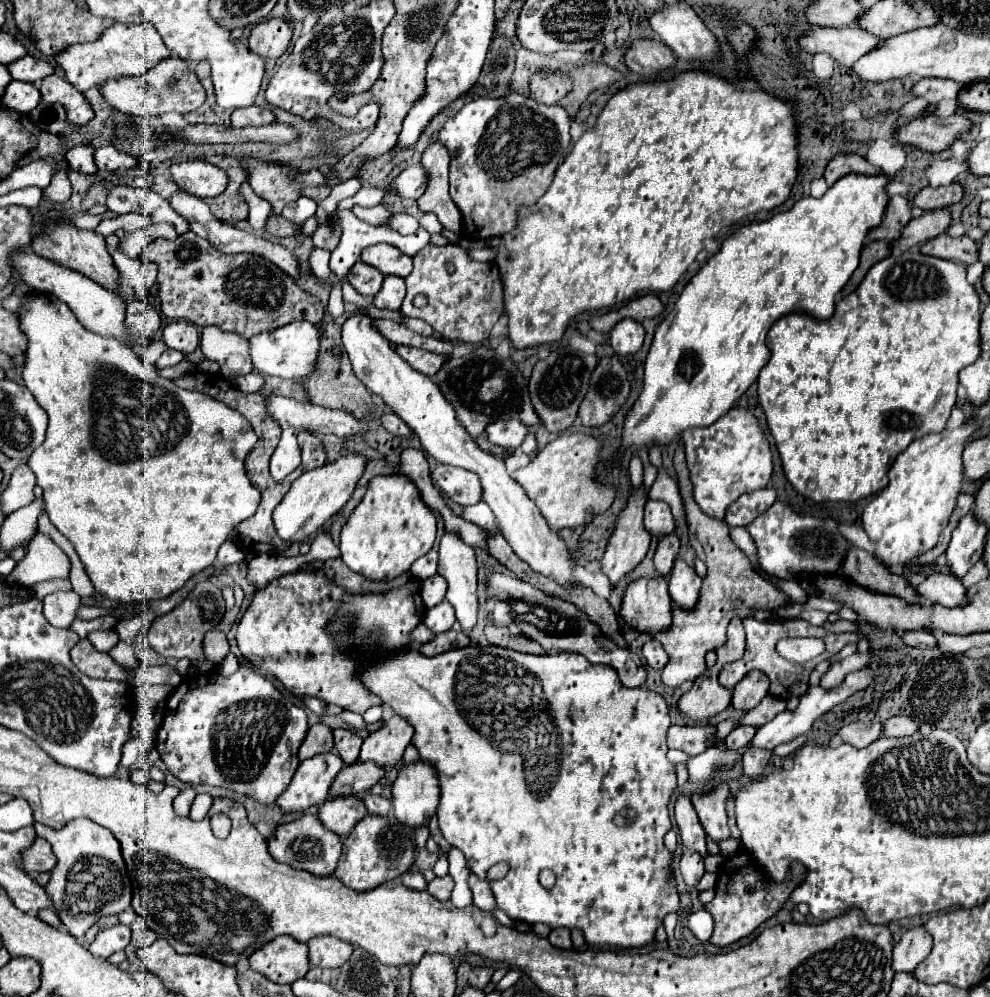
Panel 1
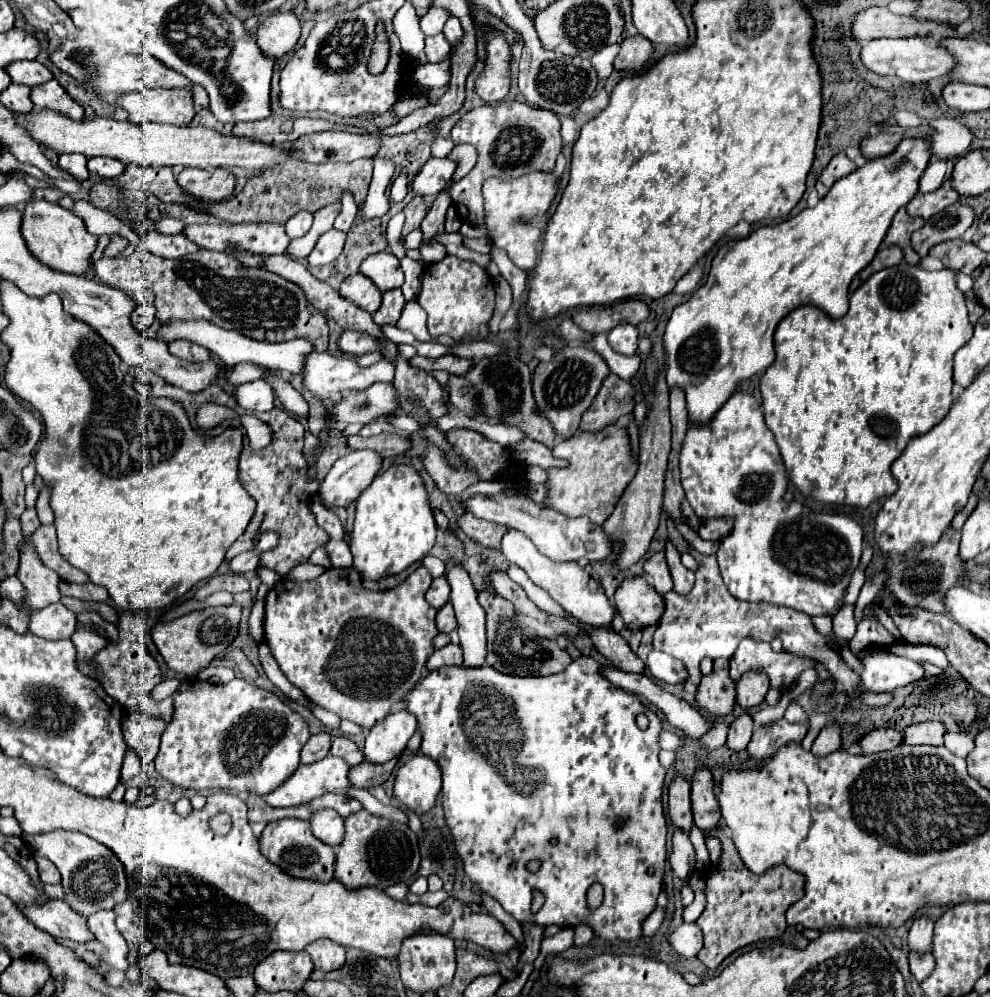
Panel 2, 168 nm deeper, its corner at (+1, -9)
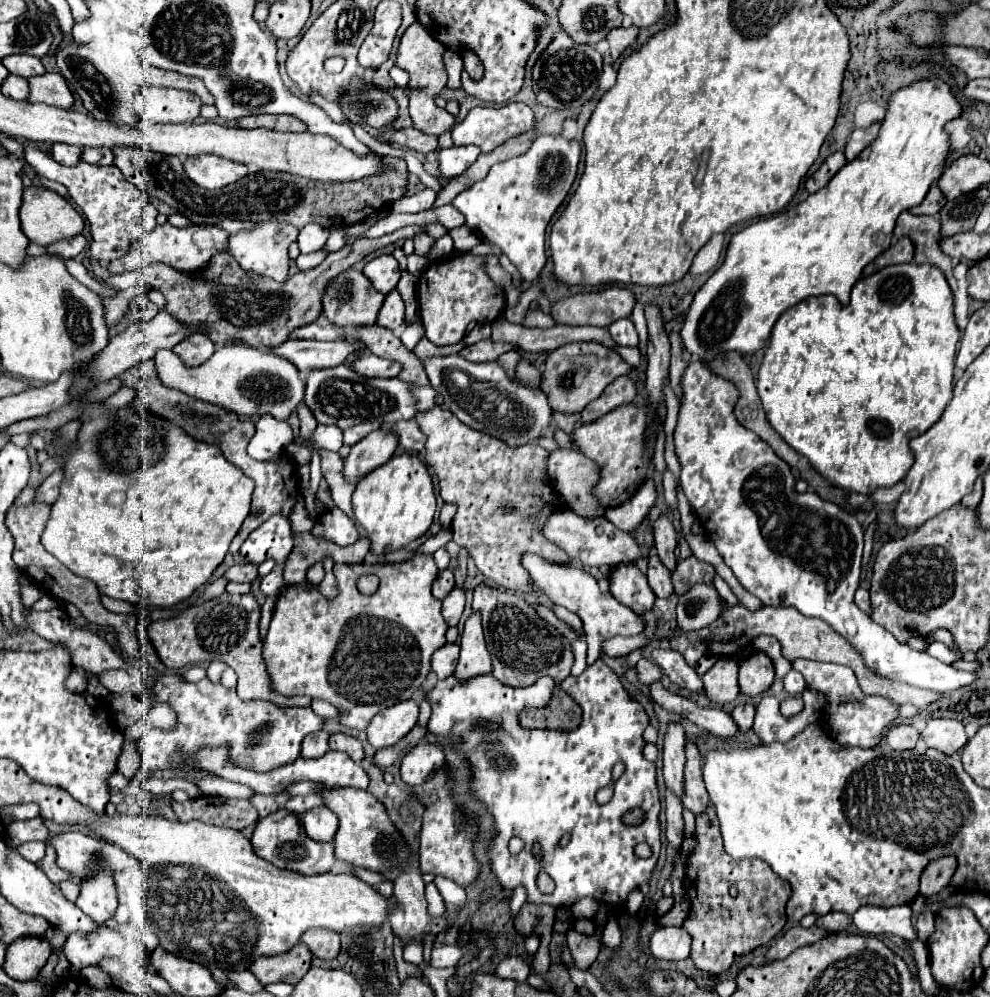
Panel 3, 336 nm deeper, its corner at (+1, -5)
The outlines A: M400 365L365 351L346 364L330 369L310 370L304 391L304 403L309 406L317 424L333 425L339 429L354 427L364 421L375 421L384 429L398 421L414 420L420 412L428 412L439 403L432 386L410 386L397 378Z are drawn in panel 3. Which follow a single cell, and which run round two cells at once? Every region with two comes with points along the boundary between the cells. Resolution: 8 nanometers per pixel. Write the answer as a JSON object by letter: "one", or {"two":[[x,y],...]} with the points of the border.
{"A":{"two":[[347,363],[350,368],[363,376],[394,376],[396,378]]}}

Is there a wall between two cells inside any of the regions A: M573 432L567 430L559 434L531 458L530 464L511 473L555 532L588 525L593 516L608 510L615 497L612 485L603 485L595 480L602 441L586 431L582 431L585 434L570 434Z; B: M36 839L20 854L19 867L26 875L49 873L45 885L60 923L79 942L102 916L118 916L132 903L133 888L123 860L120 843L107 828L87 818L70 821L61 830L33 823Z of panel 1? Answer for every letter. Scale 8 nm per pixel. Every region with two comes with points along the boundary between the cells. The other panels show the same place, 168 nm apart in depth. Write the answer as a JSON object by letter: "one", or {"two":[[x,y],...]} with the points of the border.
{"A":"one","B":{"two":[[37,837],[41,837],[49,844],[51,852],[55,857],[55,863],[49,873]]}}

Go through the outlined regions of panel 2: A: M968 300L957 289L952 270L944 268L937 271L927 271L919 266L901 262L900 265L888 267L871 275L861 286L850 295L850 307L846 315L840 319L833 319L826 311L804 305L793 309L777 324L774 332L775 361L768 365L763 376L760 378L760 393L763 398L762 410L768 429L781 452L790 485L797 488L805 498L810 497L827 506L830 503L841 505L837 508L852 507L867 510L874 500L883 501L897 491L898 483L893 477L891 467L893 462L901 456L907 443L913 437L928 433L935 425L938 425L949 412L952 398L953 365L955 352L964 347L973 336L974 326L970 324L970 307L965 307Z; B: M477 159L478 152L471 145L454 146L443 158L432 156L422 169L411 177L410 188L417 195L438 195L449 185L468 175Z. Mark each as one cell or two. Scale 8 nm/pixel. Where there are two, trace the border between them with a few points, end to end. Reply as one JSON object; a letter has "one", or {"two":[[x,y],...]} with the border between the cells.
{"A":"one","B":{"two":[[446,156],[457,162],[455,171],[452,174],[451,183]]}}

